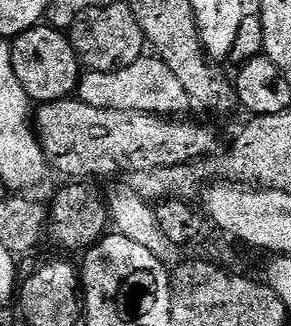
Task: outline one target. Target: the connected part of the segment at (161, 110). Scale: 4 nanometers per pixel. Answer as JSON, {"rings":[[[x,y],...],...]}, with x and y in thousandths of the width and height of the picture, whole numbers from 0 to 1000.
{"rings":[[[495,175],[430,212],[399,218],[299,218],[275,239],[265,301],[320,334],[430,334],[433,340],[505,340],[515,353],[595,359],[649,319],[649,294],[622,273],[622,248],[543,175]]]}

